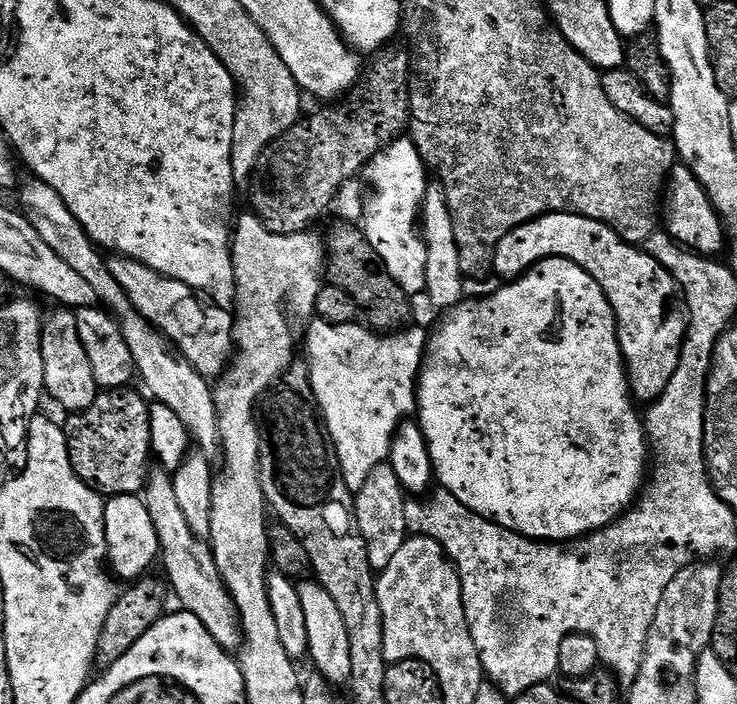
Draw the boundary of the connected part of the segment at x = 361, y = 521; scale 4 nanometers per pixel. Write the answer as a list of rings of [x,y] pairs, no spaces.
[[[387,462],[374,466],[374,470],[370,470],[370,478],[362,482],[362,490],[355,493],[356,521],[373,573],[379,574],[386,570],[386,566],[390,566],[394,554],[398,554],[402,542],[410,535],[406,526],[405,501],[406,493],[398,482],[398,474],[394,474],[391,464]]]

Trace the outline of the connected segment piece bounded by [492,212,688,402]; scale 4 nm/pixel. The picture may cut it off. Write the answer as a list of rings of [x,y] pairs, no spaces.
[[[551,212],[548,216],[540,216],[528,224],[510,230],[510,234],[506,234],[502,242],[498,242],[492,272],[505,276],[503,279],[511,282],[523,276],[539,260],[549,260],[551,256],[566,258],[582,266],[582,270],[586,270],[586,274],[590,274],[594,282],[598,282],[616,316],[616,337],[624,356],[624,367],[628,370],[628,387],[631,388],[633,397],[640,402],[651,402],[659,398],[662,390],[666,390],[666,382],[674,378],[674,370],[678,370],[678,358],[682,354],[684,337],[688,334],[688,314],[676,279],[643,247],[625,244],[613,228],[569,212]]]

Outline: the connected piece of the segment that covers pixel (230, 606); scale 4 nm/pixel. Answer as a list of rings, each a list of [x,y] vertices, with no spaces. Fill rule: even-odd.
[[[156,470],[149,475],[147,484],[144,485],[142,499],[146,510],[150,510],[150,518],[154,518],[154,530],[158,530],[160,543],[160,556],[164,568],[168,571],[167,583],[170,585],[174,596],[181,600],[183,611],[194,614],[206,630],[226,650],[239,649],[242,643],[240,631],[240,618],[236,615],[236,607],[232,596],[226,590],[222,578],[218,574],[218,566],[212,557],[212,549],[203,540],[197,537],[186,526],[186,518],[174,494],[172,476],[163,470]]]

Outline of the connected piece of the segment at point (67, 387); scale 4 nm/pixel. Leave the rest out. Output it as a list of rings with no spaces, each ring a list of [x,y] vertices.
[[[53,307],[53,312],[43,317],[40,326],[40,353],[44,371],[44,391],[56,404],[65,408],[65,413],[85,412],[98,395],[94,369],[90,366],[90,357],[86,355],[86,346],[78,338],[76,313],[71,308]]]

